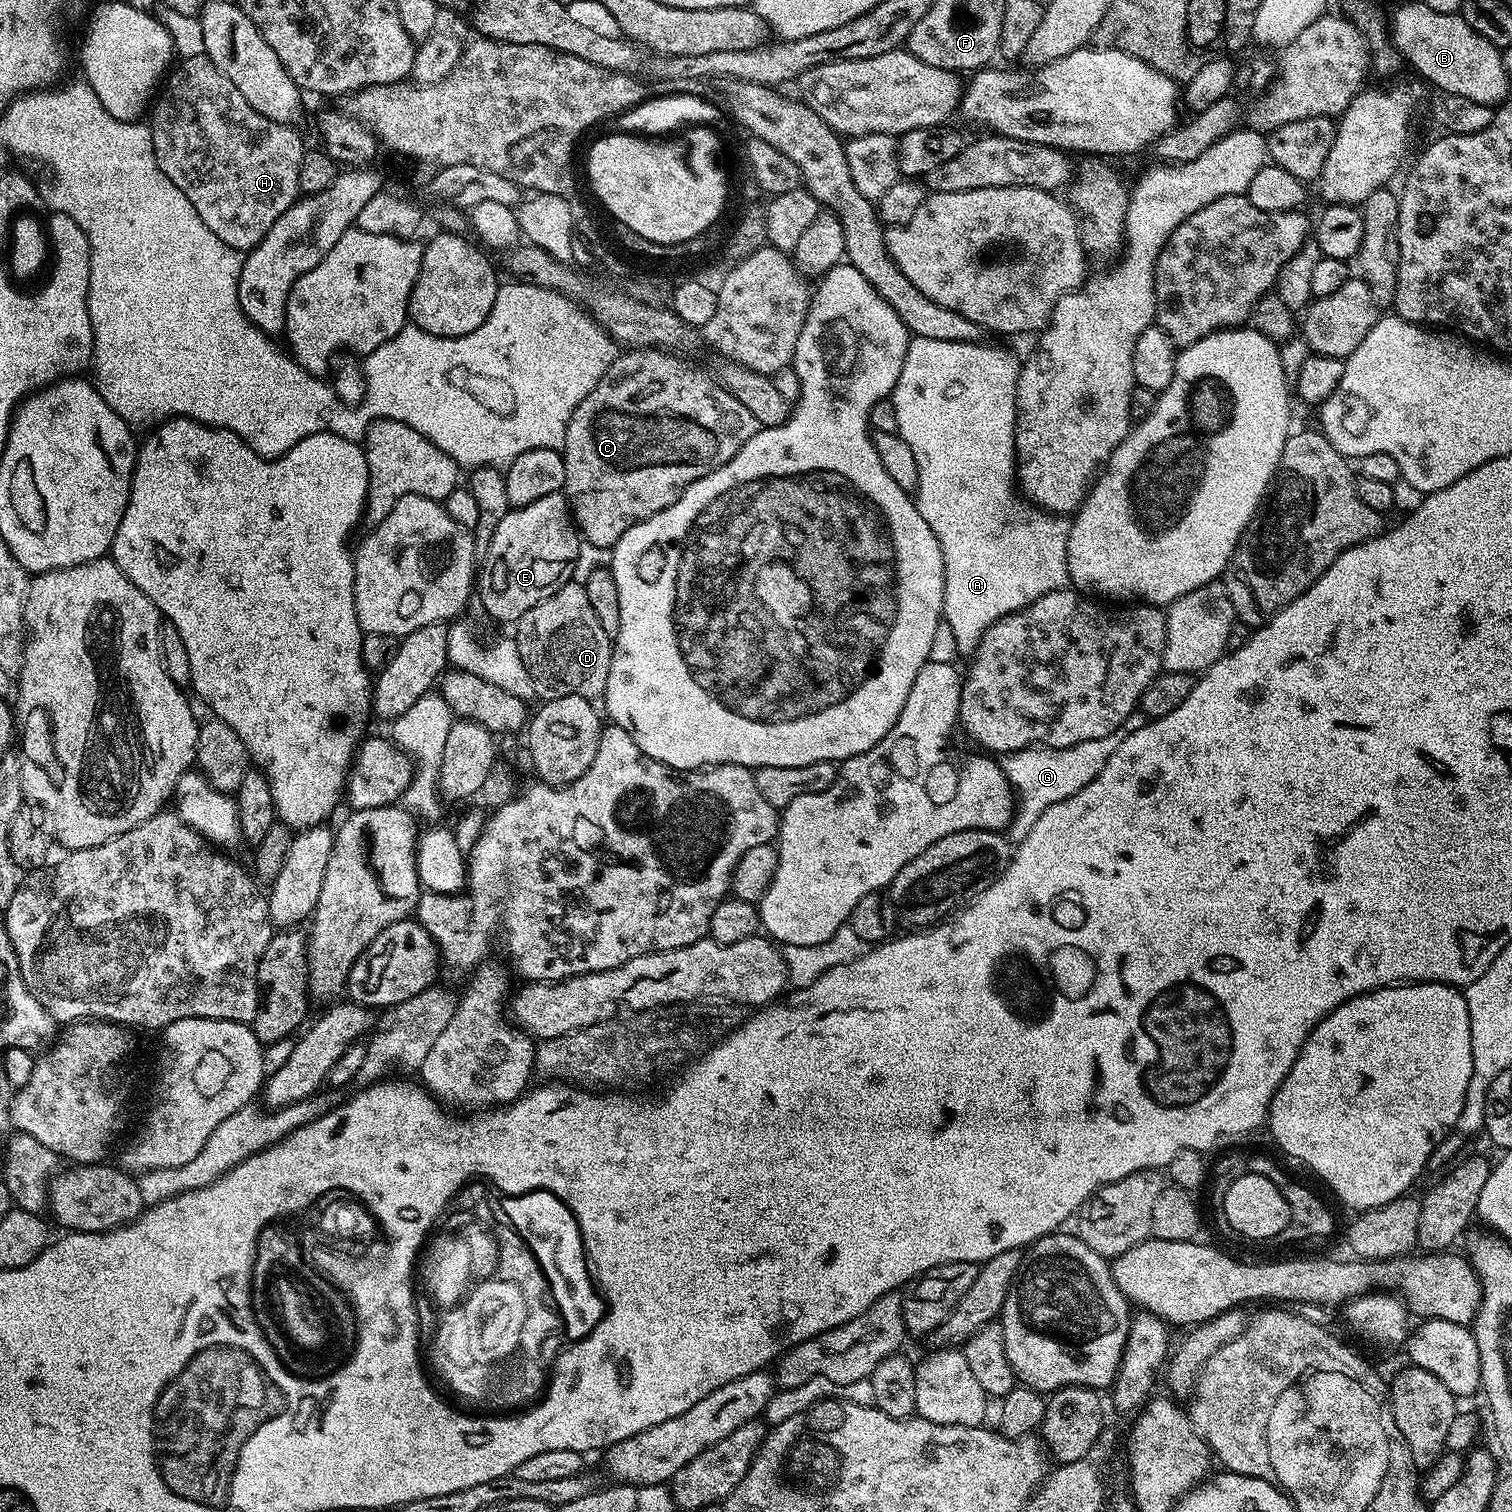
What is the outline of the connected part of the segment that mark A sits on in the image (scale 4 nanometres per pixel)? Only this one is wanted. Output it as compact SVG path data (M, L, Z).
M912 336L908 341L906 362L902 366L902 374L898 378L891 399L894 410L898 414L896 431L914 450L914 462L918 462L918 486L914 493L917 512L922 514L925 525L934 530L934 538L938 538L940 559L942 561L942 597L944 610L943 623L948 624L954 632L954 638L960 646L975 645L995 620L1008 616L1011 612L1020 612L1028 604L1033 604L1051 592L1060 588L1068 588L1068 529L1069 521L1063 515L1045 512L1033 506L1027 499L1018 495L1016 479L1016 380L1020 376L1020 364L1004 348L991 348L985 342L942 342L938 338L922 338Z

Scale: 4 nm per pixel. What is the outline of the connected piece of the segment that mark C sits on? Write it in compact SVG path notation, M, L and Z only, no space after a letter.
M641 348L617 355L598 386L582 398L568 423L562 449L568 506L581 537L596 548L611 549L627 528L666 510L699 476L730 462L761 429L754 414L723 384L668 352Z

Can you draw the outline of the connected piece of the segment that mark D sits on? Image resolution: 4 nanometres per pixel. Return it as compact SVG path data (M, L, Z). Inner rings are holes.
M572 582L561 583L549 596L542 598L542 602L530 606L530 610L526 610L526 614L522 614L522 618L514 622L516 649L534 682L536 696L544 700L553 700L559 696L603 697L610 674L613 637L608 636L606 630L602 630L594 609L590 607L590 598L586 598L583 583L568 583Z

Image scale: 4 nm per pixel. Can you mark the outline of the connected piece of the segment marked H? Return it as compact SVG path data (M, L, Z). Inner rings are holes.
M190 55L183 57L179 63L167 73L164 89L162 84L160 97L159 92L155 97L156 105L155 100L151 105L154 158L162 174L166 174L166 178L170 178L170 182L174 182L174 186L190 198L190 206L198 210L210 231L218 234L218 238L231 248L251 250L301 195L298 170L302 166L306 145L293 125L279 124L254 110L254 106L242 98L238 86L234 86L234 82L230 82L218 66L214 66L209 56Z

